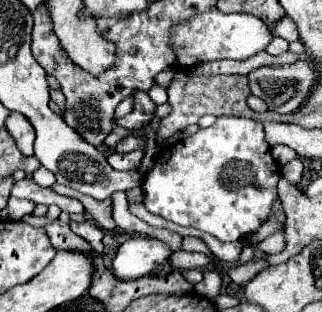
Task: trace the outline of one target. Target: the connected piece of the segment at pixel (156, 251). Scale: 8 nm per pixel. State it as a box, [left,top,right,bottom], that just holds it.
[113,239,171,281]

